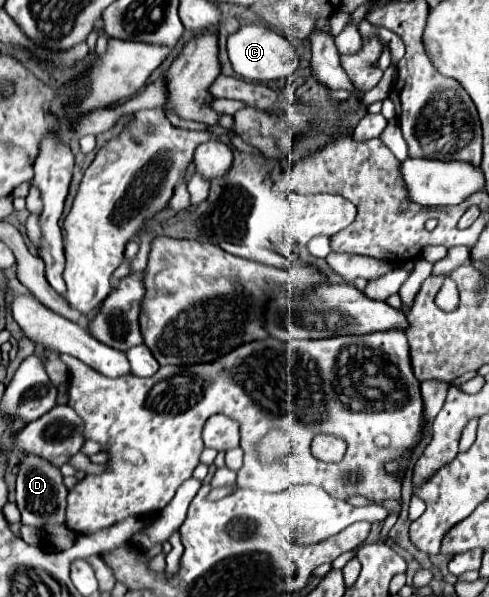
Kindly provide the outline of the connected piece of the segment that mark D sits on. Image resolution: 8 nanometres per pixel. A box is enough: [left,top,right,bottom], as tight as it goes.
[17,453,69,529]

